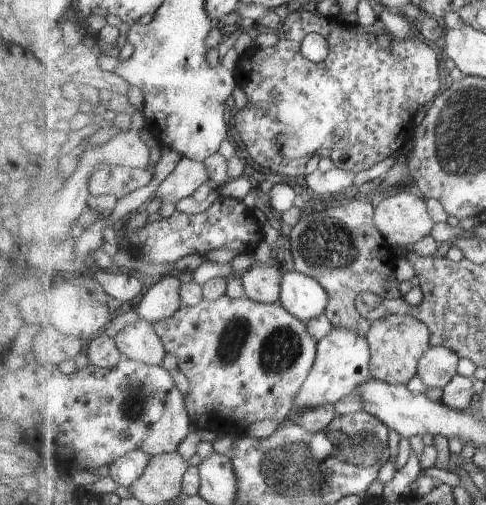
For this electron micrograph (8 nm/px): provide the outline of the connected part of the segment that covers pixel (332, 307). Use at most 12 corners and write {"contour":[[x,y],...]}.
{"contour":[[372,203],[290,229],[295,270],[327,290],[335,327],[367,337],[370,292],[400,300],[398,255]]}

